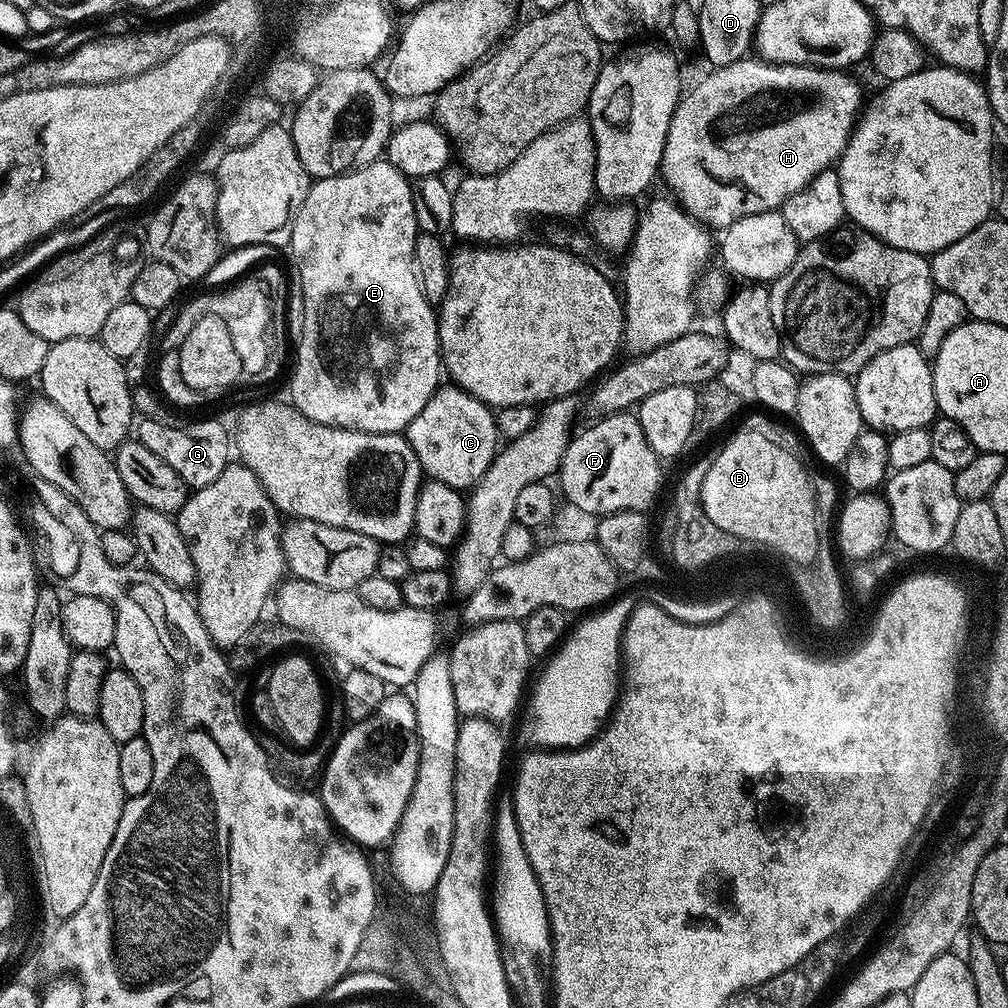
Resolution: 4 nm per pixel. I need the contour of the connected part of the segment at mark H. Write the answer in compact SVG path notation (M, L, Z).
M745 58L733 64L713 67L709 76L702 77L689 92L687 89L681 95L680 105L676 107L672 115L666 146L662 154L659 175L662 180L664 176L669 190L673 192L671 195L693 220L712 230L728 228L734 222L738 222L738 218L746 218L750 214L779 209L784 201L789 200L798 190L805 188L820 172L831 169L844 155L844 148L848 145L848 138L854 131L858 113L861 111L860 88L848 77L847 71L834 68L813 68L811 64L774 64L760 58L752 59Z

